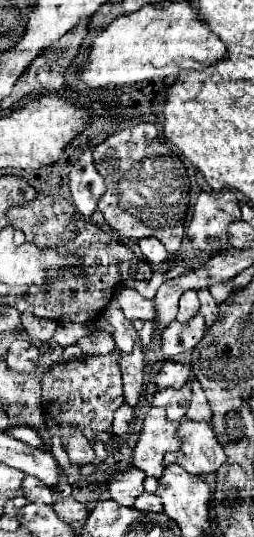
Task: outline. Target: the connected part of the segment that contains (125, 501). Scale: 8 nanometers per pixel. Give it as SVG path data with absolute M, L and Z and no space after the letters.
M126 467L126 469L116 469L112 473L108 473L108 493L110 499L114 499L116 503L124 505L124 507L132 507L134 499L144 491L142 489L142 481L144 481L144 473L136 467Z

